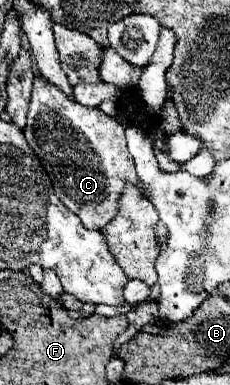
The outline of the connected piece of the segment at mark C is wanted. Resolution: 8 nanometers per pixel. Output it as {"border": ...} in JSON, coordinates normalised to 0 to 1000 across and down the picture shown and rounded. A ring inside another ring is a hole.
{"border":[[[178,192],[143,203],[143,244],[100,343],[213,452],[239,509],[335,556],[387,597],[448,592],[500,561],[509,514],[543,478],[604,483],[535,327],[457,301],[430,281],[352,275],[335,260],[283,249]]]}

